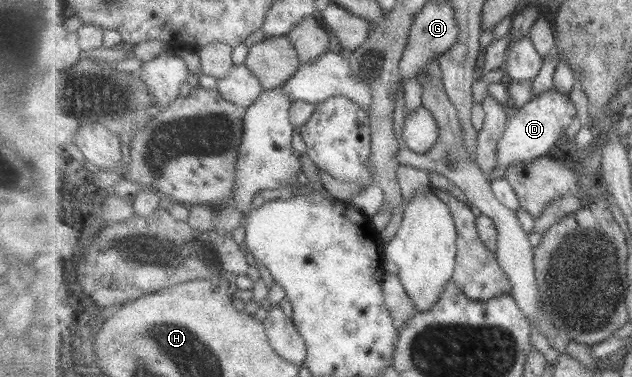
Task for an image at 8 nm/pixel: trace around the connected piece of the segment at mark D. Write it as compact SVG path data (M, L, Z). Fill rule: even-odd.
M555 89L543 92L532 99L526 106L518 109L508 121L506 130L499 138L497 163L499 168L506 169L520 163L531 163L539 158L549 156L549 148L560 145L566 127L577 117L577 109L569 99L569 94Z

